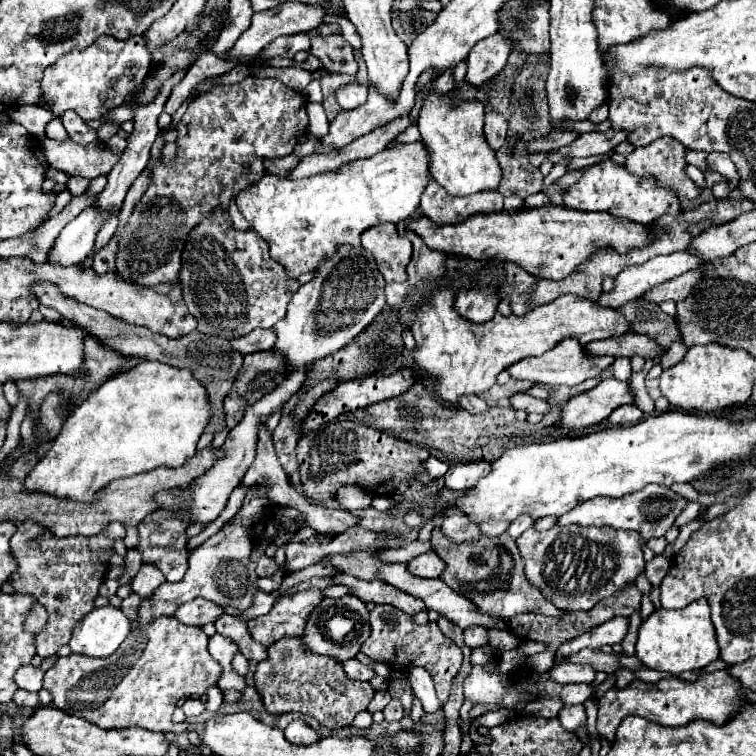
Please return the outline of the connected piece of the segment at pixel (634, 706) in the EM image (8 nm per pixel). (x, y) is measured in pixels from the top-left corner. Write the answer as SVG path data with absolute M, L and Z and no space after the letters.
M716 670L710 674L698 674L694 682L686 682L682 678L670 676L662 678L656 684L648 684L642 680L634 680L626 688L610 688L600 700L598 700L598 722L596 730L600 736L614 740L614 732L624 716L642 716L650 722L656 722L660 726L686 726L690 720L704 718L714 724L724 724L742 702L740 698L740 682L734 680L726 670Z

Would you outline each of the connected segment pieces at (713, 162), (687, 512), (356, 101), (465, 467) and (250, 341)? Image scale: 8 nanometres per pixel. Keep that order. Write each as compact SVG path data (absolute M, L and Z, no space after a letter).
M712 152L712 154L708 154L706 162L708 162L708 168L710 168L710 170L716 170L716 172L720 172L722 176L738 182L738 174L736 174L736 168L734 168L730 156L722 156L722 154Z
M690 502L690 504L688 504L684 510L682 510L682 514L676 518L676 522L674 522L674 524L680 528L680 526L688 524L690 520L694 520L694 518L696 518L700 512L702 512L702 506L700 506L698 502Z
M348 84L348 86L342 86L338 92L336 92L336 98L338 98L338 104L344 108L344 110L350 110L350 108L358 108L366 102L368 98L368 88L362 86L362 84Z
M486 460L450 466L446 476L444 476L446 488L450 488L450 490L470 490L478 484L480 478L484 478L490 472L490 466L492 464L486 462Z
M256 328L252 334L230 340L230 346L234 346L236 352L242 356L246 356L250 352L258 352L258 350L270 350L274 346L274 332Z

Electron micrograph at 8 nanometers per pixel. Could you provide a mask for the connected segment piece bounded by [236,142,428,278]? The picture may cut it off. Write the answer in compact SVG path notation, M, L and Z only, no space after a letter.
M414 142L386 148L374 158L354 160L336 172L312 176L306 180L286 180L274 174L264 174L256 184L244 188L236 198L240 214L250 222L252 230L268 242L272 260L282 262L290 278L298 278L304 272L316 270L318 264L326 258L332 258L340 246L360 246L360 232L364 232L366 228L384 222L396 224L398 220L412 216L418 210L420 196L428 184L426 176L428 152L422 142Z

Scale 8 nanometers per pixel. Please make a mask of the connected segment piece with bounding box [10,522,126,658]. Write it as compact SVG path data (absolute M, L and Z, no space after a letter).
M34 522L18 524L16 534L10 538L12 556L18 564L16 572L10 576L14 592L34 596L48 612L48 628L36 636L36 654L46 658L56 654L62 646L70 642L72 628L82 620L92 608L98 588L106 576L112 542L124 538L126 528L118 522L112 522L106 530L96 536L66 536L54 538L46 528L40 528Z

